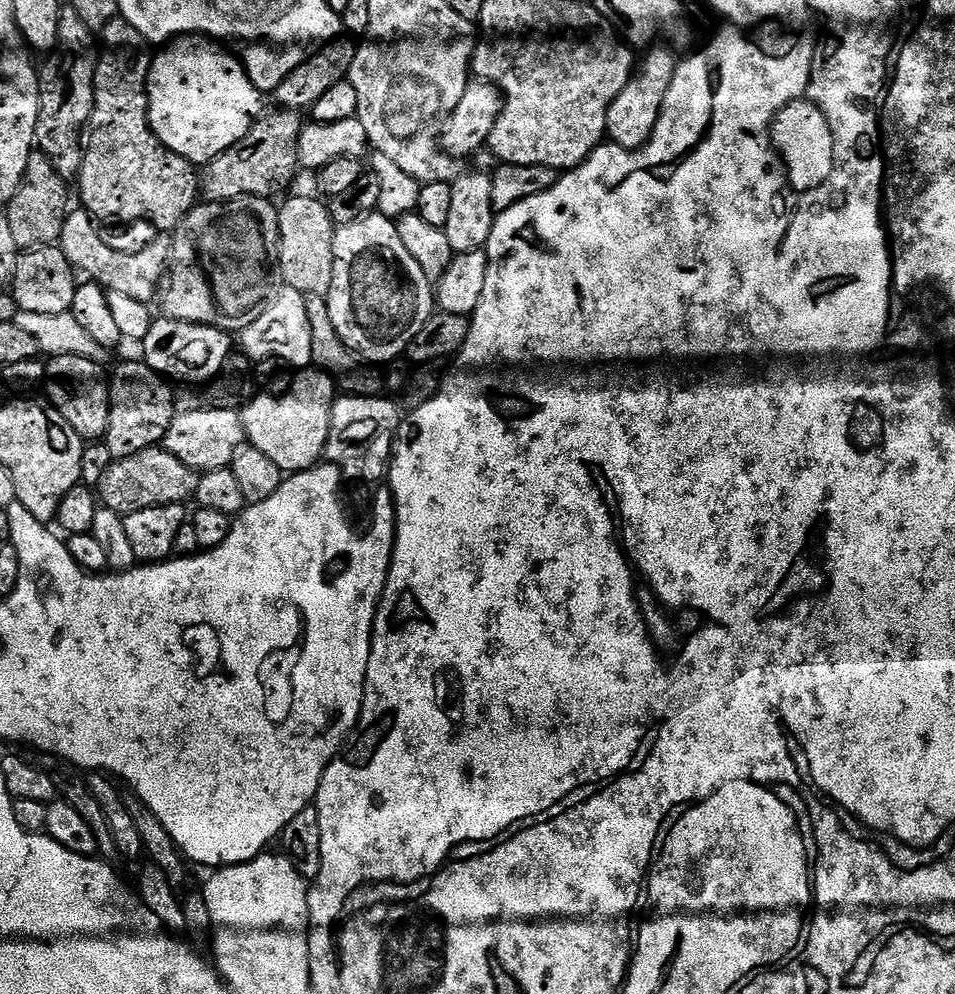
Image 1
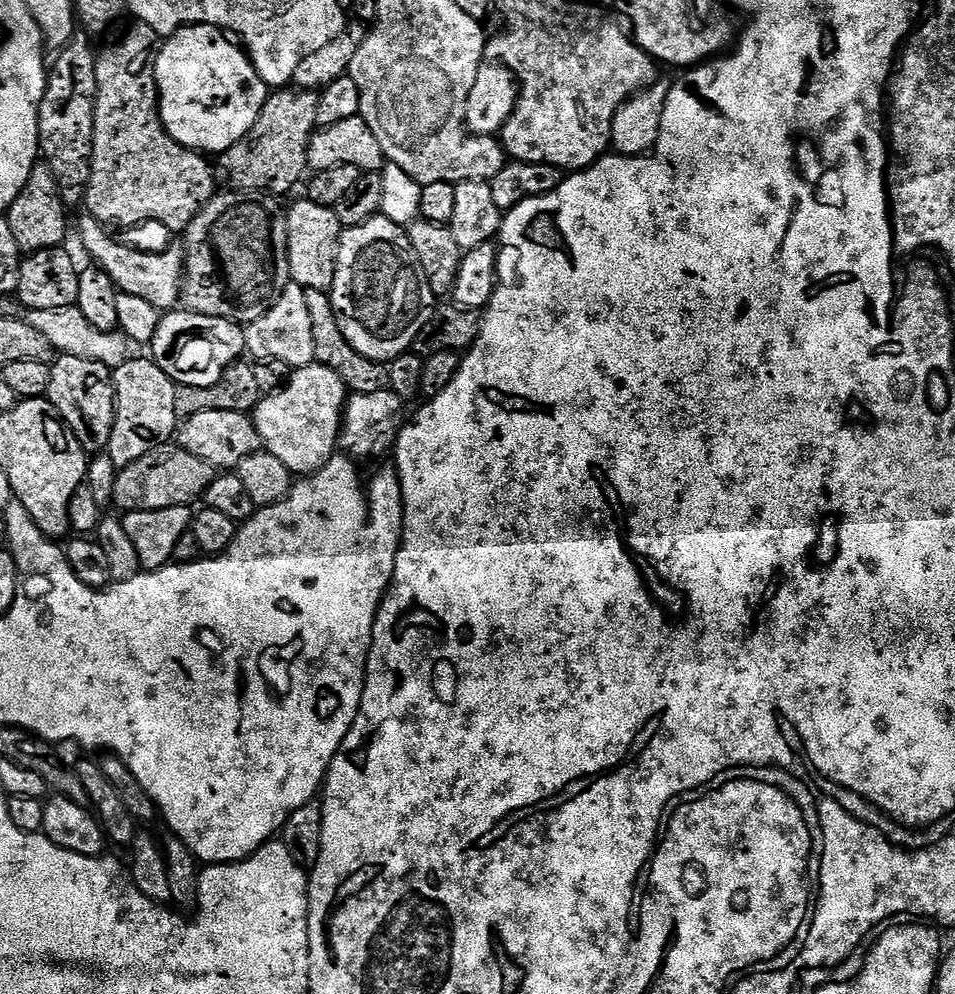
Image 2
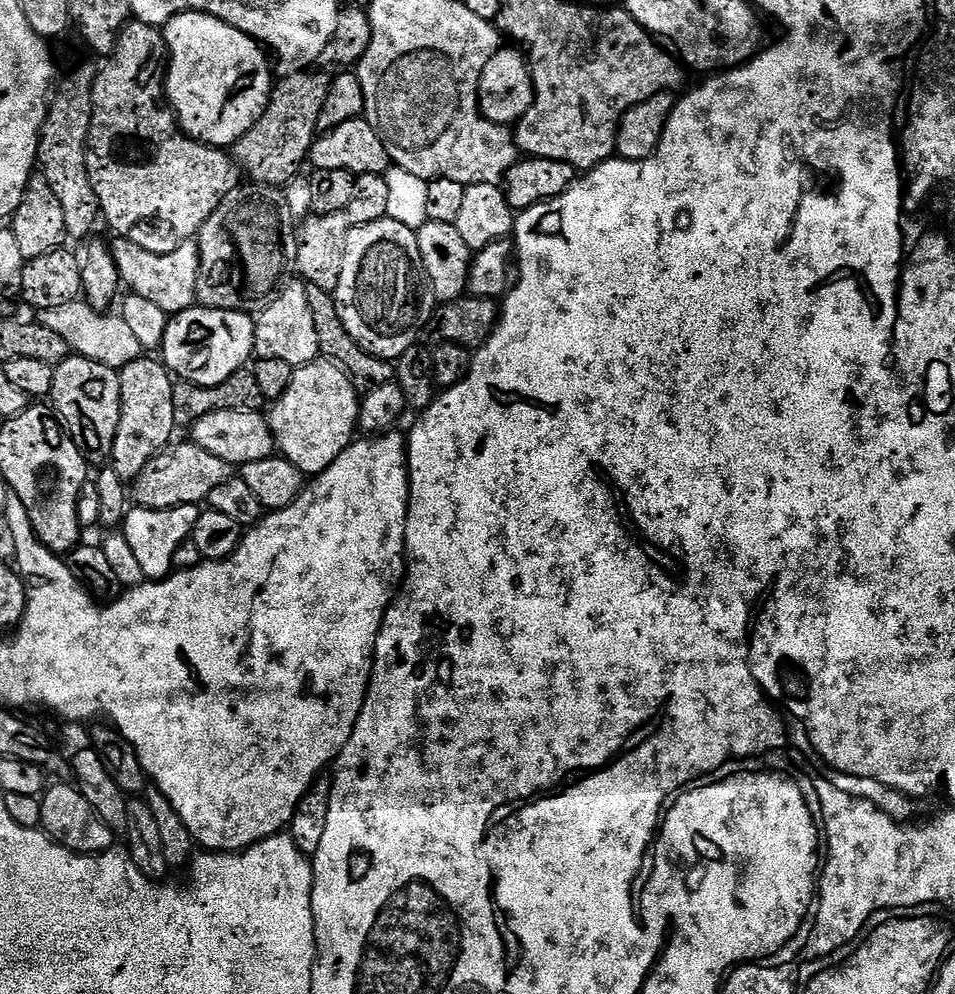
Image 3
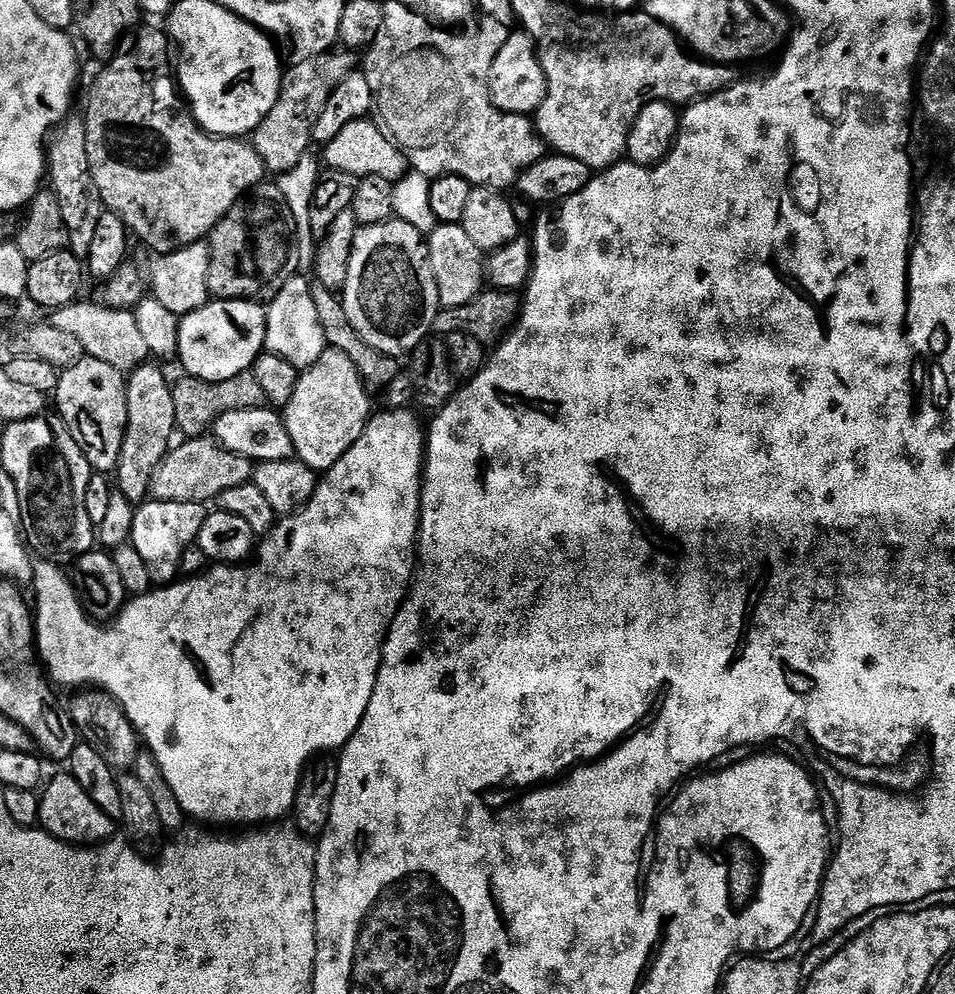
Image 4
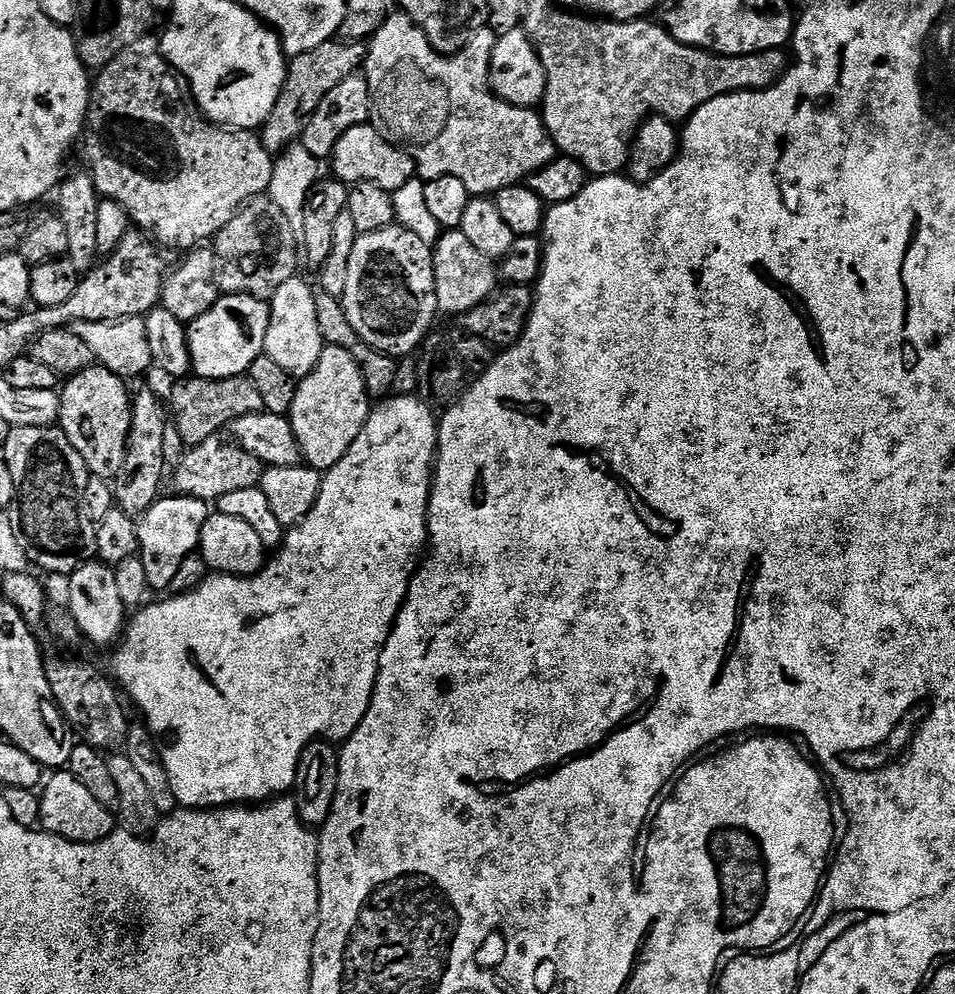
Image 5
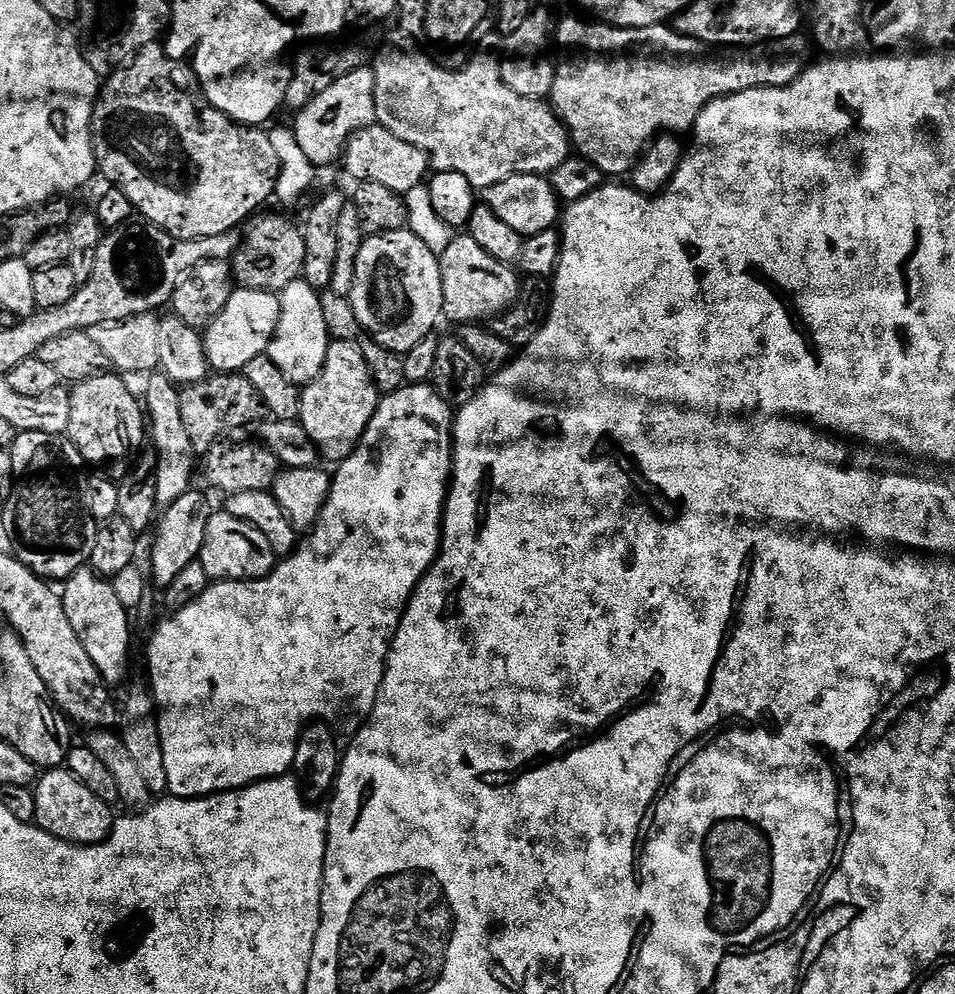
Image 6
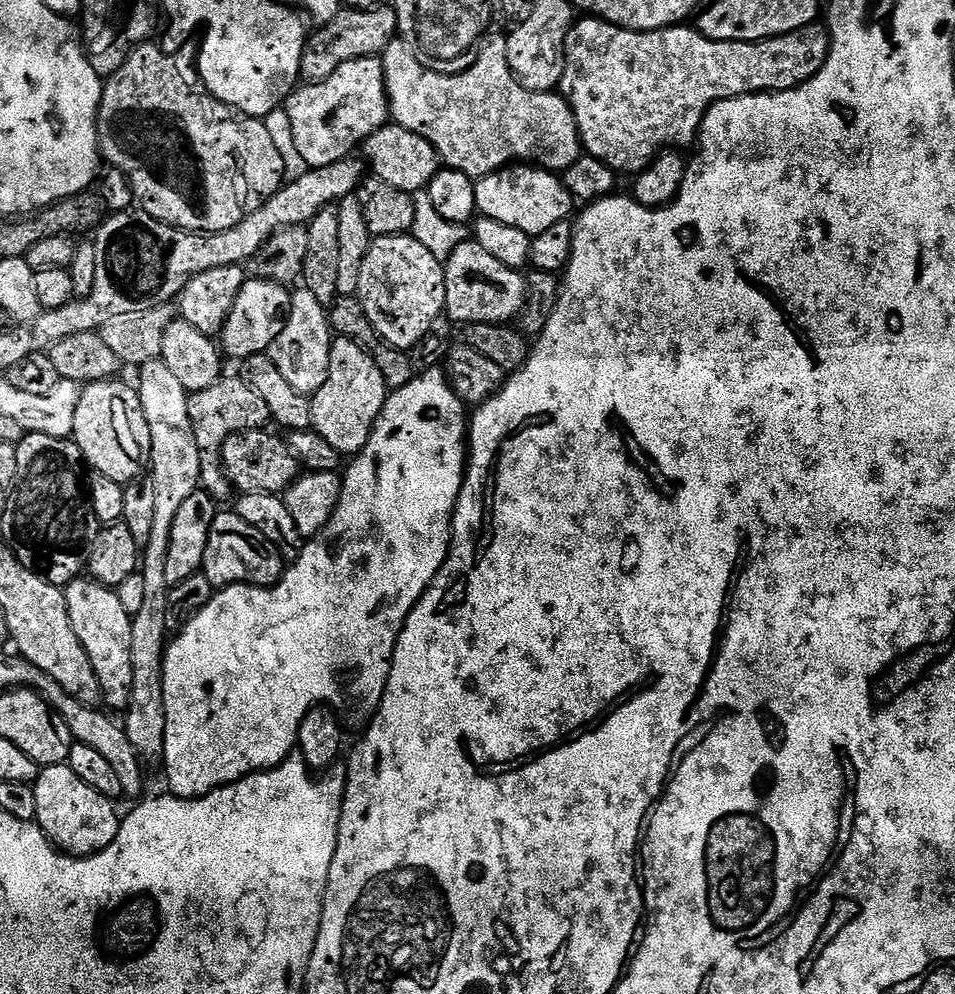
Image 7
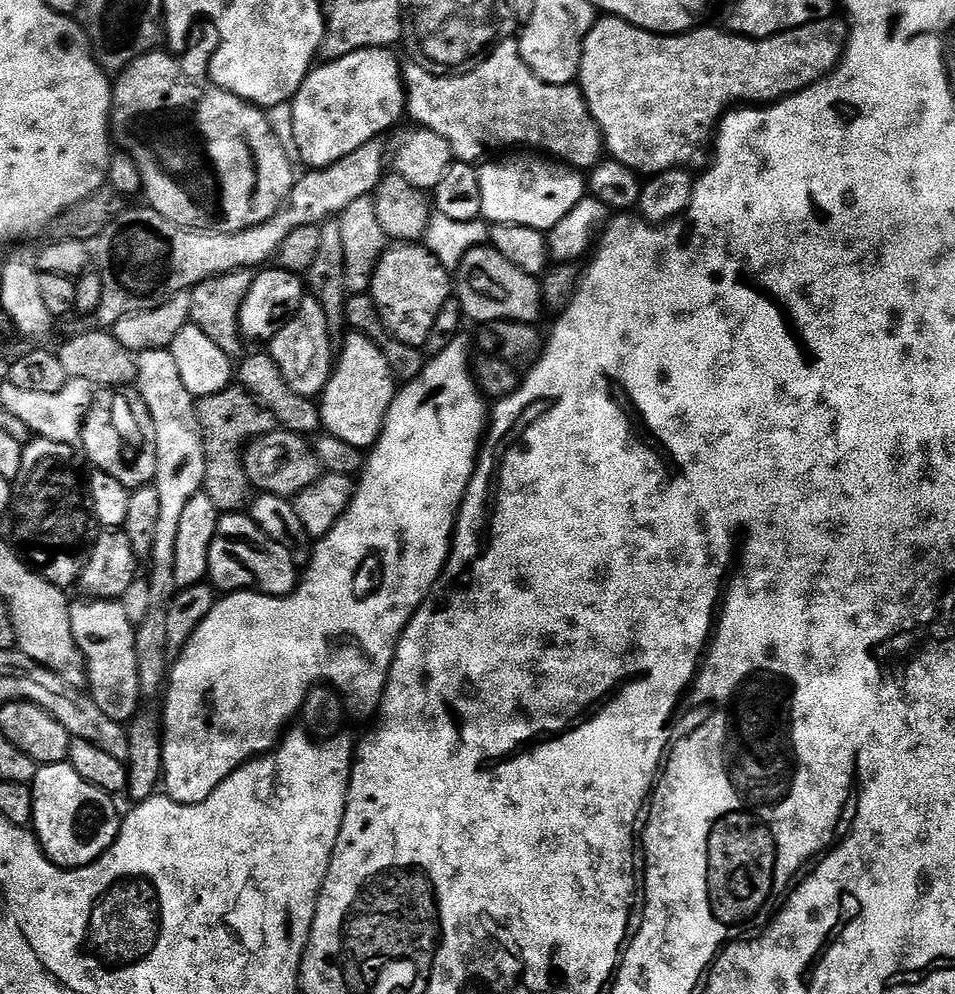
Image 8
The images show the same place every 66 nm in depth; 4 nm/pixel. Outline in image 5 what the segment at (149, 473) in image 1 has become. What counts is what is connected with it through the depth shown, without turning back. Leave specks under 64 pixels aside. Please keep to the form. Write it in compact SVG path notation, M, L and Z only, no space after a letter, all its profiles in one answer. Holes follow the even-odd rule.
M217 434L206 438L206 442L201 444L193 444L185 451L179 460L175 461L174 468L176 473L171 473L170 484L172 484L177 493L181 496L193 496L199 500L207 500L215 502L218 498L222 498L222 494L231 494L233 490L250 490L257 487L264 473L266 465L260 461L257 456L250 454L246 450L242 450L239 444L235 442L227 442L224 444L223 435Z

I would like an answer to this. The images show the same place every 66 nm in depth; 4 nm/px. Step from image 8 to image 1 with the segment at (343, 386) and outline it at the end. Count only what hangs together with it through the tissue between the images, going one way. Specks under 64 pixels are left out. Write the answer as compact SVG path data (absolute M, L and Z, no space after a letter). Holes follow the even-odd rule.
M304 370L297 376L300 377L293 382L292 389L277 400L272 396L253 395L240 412L247 443L262 450L284 474L305 472L321 463L324 447L328 445L332 403L338 399L338 385L327 372Z

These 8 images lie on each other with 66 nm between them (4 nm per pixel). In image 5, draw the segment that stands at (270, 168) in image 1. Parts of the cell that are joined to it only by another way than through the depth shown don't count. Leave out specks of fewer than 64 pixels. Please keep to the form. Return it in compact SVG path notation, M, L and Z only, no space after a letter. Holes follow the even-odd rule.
M329 42L322 46L314 46L314 50L306 50L306 54L291 57L282 94L278 94L278 102L274 102L274 110L268 115L268 123L262 128L264 149L267 152L273 154L284 152L301 135L302 125L322 102L322 98L330 94L334 86L353 76L361 67L361 57L359 55L356 57L356 52L352 49L355 47L351 43L336 43Z

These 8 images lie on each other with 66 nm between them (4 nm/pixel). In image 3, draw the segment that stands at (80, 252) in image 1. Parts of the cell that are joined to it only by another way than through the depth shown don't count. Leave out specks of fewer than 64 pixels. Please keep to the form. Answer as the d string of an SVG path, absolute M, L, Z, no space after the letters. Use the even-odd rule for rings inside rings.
M128 236L115 237L111 243L112 257L115 266L120 271L121 281L128 284L133 293L146 302L154 302L158 310L169 314L184 312L197 303L196 286L198 274L200 273L200 248L195 239L185 240L177 243L177 248L169 252L151 252L148 248L130 240Z

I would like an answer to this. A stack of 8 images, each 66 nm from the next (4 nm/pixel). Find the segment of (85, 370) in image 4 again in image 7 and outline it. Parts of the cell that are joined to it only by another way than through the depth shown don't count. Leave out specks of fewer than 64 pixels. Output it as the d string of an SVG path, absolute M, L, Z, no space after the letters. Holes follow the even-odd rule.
M120 378L99 380L81 387L71 439L80 447L85 465L92 472L106 474L106 478L127 486L139 481L143 472L145 475L152 459L152 443L140 393L122 381Z

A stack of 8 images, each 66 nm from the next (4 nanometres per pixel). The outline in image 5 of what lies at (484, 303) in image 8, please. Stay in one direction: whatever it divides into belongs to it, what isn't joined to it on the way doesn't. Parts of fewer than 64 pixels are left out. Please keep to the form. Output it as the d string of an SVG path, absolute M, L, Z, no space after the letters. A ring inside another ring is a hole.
M448 230L440 236L432 248L434 262L434 282L438 294L438 309L448 316L460 318L465 312L472 310L487 300L497 291L498 268L493 260L482 250L476 249L466 239L466 234L458 230Z

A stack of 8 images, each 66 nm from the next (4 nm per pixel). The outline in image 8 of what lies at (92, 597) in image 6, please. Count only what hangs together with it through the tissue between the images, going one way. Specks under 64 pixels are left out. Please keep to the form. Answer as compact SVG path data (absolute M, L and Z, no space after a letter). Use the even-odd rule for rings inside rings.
M114 600L83 601L70 607L70 630L78 642L88 670L87 691L94 702L110 718L128 722L137 715L136 703L142 700L139 690L138 666L135 665L136 628L126 618L123 603Z

